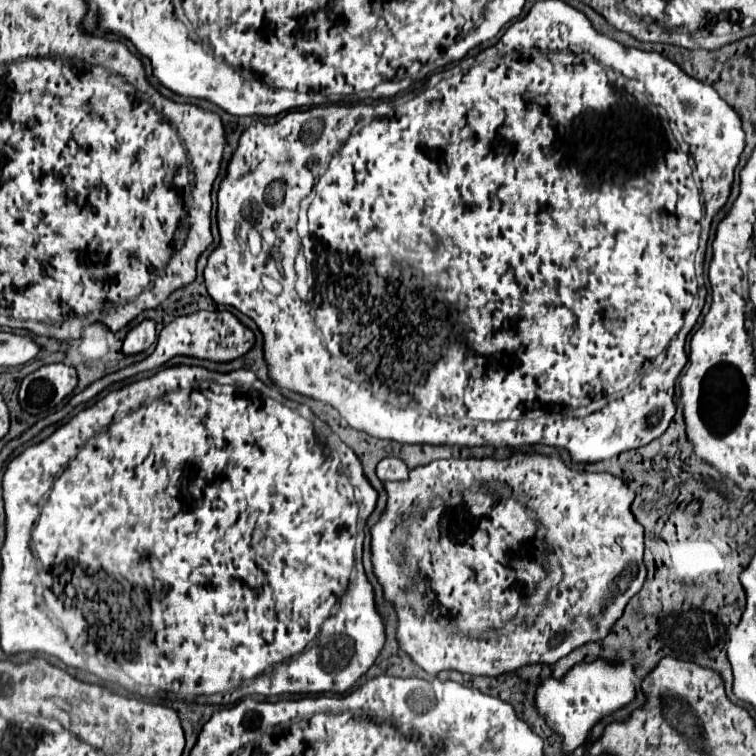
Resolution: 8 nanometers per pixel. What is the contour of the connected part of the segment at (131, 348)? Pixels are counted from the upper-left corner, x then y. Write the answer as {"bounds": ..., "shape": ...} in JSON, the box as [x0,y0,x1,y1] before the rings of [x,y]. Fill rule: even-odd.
{"bounds":[123,319,155,355],"shape":[[[147,319],[127,333],[127,337],[123,341],[123,353],[125,355],[143,353],[153,341],[155,341],[155,323]]]}

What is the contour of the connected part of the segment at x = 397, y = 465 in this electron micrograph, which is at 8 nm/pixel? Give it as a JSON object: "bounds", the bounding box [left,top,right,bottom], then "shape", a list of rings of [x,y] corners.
{"bounds":[377,457,407,481],"shape":[[[385,457],[377,465],[377,477],[381,481],[403,481],[407,479],[407,465],[397,457]]]}

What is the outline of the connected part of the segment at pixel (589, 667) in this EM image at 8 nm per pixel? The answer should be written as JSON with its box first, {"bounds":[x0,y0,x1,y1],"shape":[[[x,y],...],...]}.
{"bounds":[535,659,633,753],"shape":[[[597,659],[593,663],[575,665],[561,681],[545,679],[537,689],[535,705],[541,715],[545,715],[547,723],[563,737],[563,751],[571,753],[585,743],[593,725],[601,717],[621,709],[633,699],[633,669],[627,663],[607,663],[603,659]]]}

